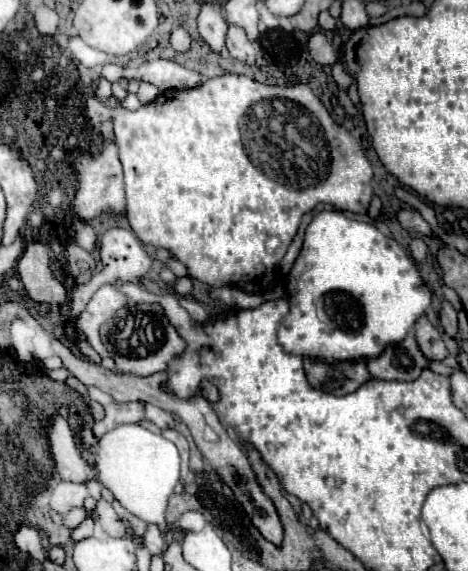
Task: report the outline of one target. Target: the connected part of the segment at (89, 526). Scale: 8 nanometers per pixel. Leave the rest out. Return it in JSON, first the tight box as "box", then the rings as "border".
{"box":[73,518,93,540],"border":[[[87,518],[81,526],[77,526],[75,530],[73,530],[73,540],[83,540],[83,538],[89,538],[89,536],[93,536],[93,520],[91,518]]]}

